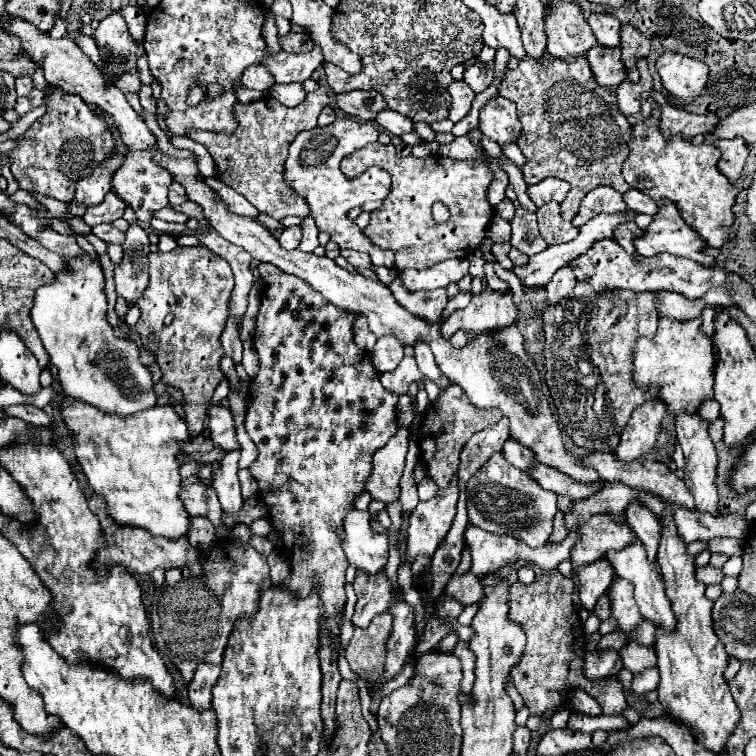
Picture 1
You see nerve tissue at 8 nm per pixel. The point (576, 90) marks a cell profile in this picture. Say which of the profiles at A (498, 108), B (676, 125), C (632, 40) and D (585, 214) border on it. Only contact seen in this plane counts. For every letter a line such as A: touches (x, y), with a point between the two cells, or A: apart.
A: touches (516, 114)
B: apart
C: apart
D: touches (592, 189)

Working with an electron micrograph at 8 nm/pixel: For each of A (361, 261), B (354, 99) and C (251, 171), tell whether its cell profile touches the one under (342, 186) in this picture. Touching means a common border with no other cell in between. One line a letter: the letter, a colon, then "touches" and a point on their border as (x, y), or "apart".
A: touches (360, 251)
B: touches (358, 118)
C: touches (283, 171)

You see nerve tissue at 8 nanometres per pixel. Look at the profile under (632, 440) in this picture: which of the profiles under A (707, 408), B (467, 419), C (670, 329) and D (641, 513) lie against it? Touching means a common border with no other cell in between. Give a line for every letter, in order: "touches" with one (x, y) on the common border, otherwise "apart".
A: apart
B: apart
C: touches (664, 402)
D: apart

